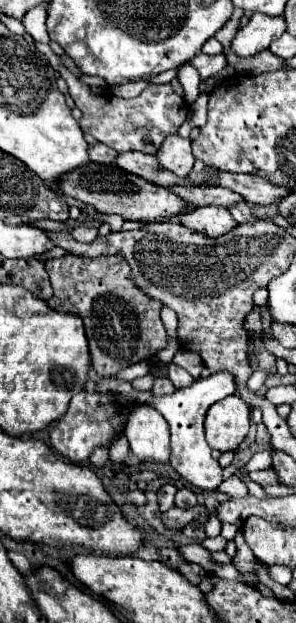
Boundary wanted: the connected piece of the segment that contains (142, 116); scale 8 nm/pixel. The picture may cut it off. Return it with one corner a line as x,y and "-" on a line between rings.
58,59
56,67
60,67
62,79
68,83
70,95
76,107
82,111
80,127
84,133
90,133
96,141
112,147
114,151
142,151
142,153
156,153
162,141
168,135
174,135
178,127
188,119
190,107
188,103
178,97
170,83
166,85
150,85
134,99
122,99
116,95
92,95
90,87
84,85
78,77
74,77

